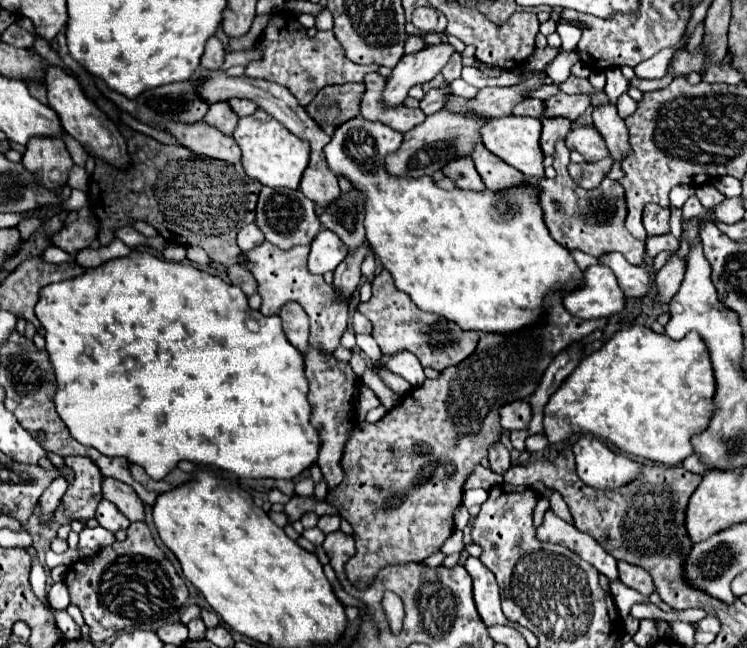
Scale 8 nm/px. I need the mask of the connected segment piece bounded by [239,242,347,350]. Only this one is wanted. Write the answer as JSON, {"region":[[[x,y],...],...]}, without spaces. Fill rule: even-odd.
{"region":[[[263,242],[257,248],[241,254],[241,266],[251,270],[255,280],[259,282],[257,292],[263,298],[261,314],[279,314],[281,306],[289,300],[297,300],[311,318],[311,346],[325,350],[325,332],[343,334],[347,328],[347,304],[341,302],[339,294],[331,284],[325,284],[323,276],[315,276],[307,270],[307,254],[309,245],[299,245],[291,250],[281,250],[271,242]]]}

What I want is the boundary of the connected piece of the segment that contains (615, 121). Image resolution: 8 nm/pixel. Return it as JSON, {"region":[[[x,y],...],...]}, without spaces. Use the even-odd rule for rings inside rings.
{"region":[[[613,104],[593,108],[593,122],[595,122],[597,132],[603,136],[611,152],[611,158],[617,162],[623,162],[627,154],[631,154],[631,144],[629,144],[627,126],[623,118],[619,118],[617,108]]]}

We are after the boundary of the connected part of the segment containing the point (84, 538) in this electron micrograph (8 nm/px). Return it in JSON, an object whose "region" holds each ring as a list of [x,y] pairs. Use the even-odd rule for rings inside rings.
{"region":[[[97,526],[97,528],[85,528],[79,533],[78,548],[91,548],[95,552],[111,546],[115,542],[115,534]]]}

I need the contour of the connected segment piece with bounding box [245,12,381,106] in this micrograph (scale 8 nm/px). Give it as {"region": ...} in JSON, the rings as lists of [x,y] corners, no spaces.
{"region":[[[275,12],[271,16],[269,24],[263,30],[257,50],[261,52],[261,60],[249,62],[245,66],[245,76],[277,82],[277,84],[289,88],[301,106],[307,106],[313,100],[313,96],[329,84],[363,82],[365,74],[377,72],[381,68],[379,64],[359,66],[359,64],[351,62],[345,56],[345,50],[339,44],[339,40],[335,38],[333,30],[325,30],[325,32],[317,32],[315,36],[309,36],[307,28],[289,12]]]}

